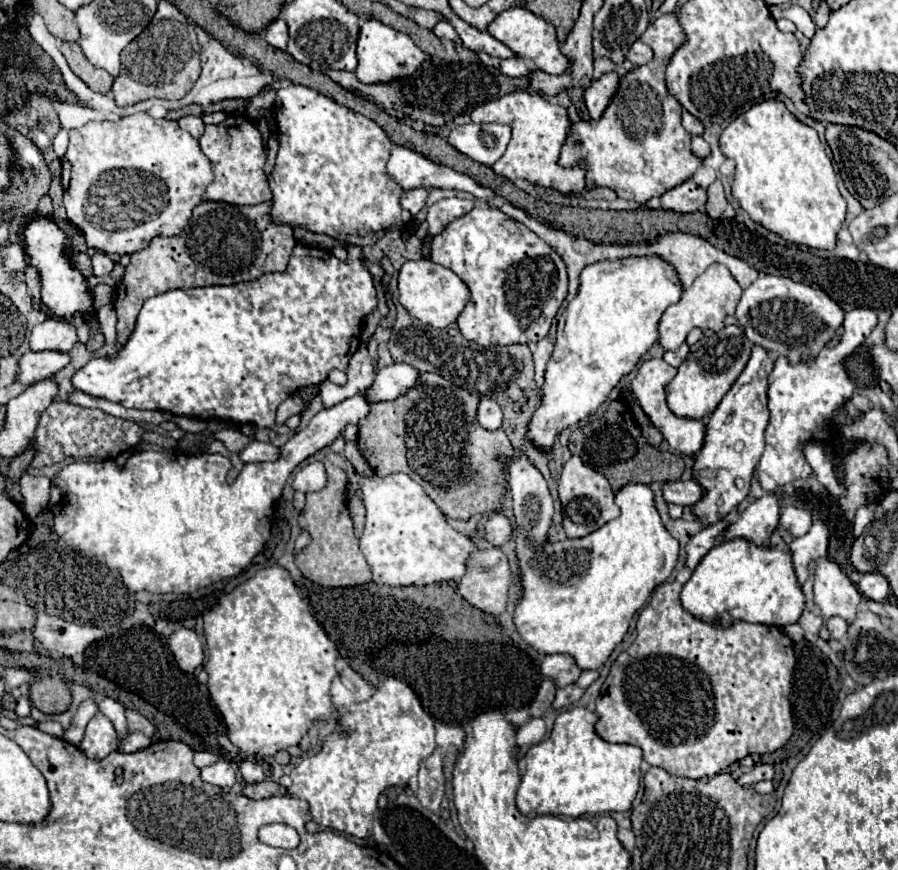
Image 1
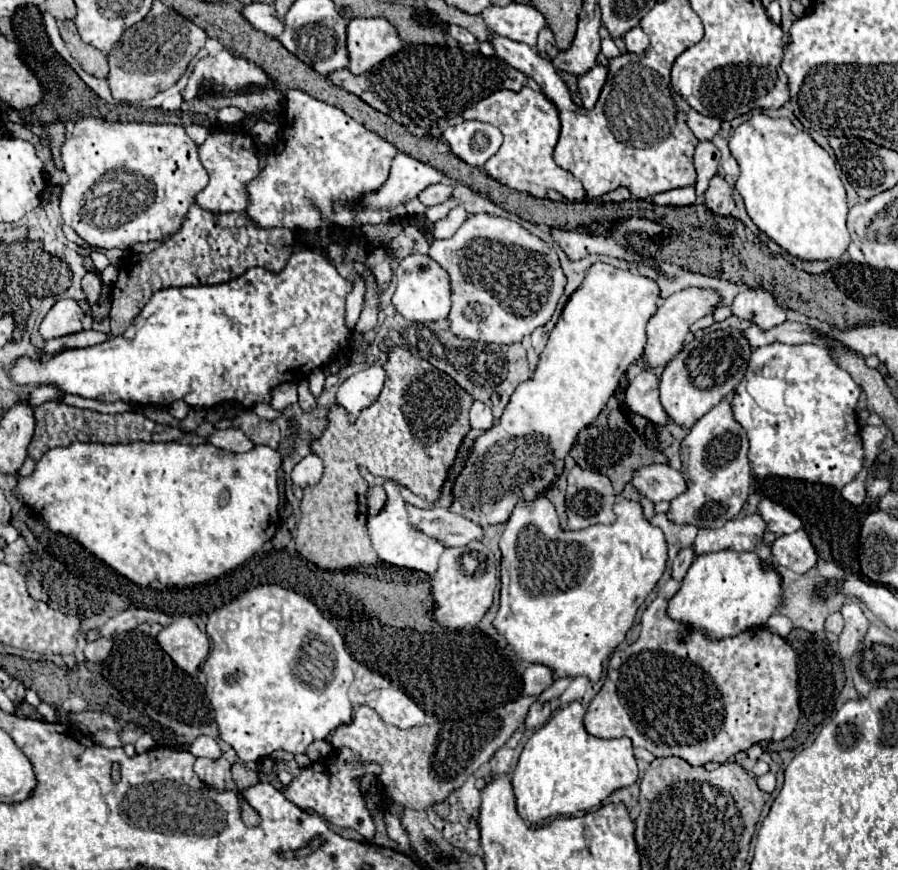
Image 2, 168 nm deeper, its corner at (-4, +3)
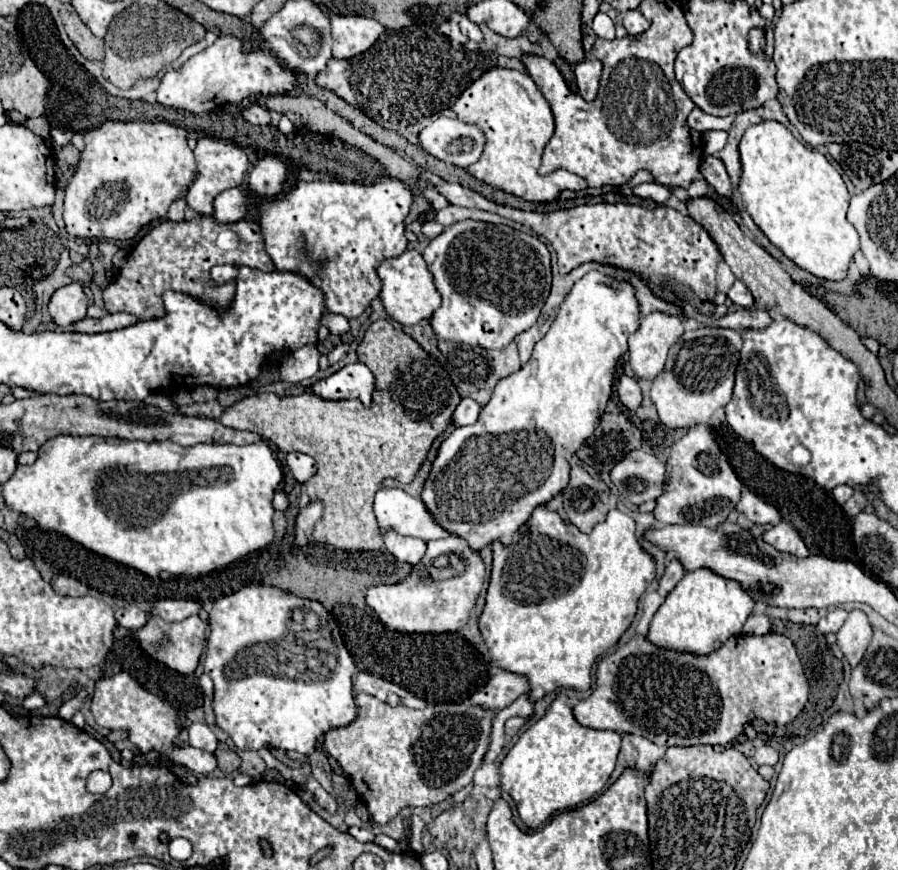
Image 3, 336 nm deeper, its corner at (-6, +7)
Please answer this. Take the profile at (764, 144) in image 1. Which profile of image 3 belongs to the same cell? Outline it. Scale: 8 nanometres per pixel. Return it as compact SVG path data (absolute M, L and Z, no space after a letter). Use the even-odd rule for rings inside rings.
M762 121L746 129L738 149L742 161L742 177L738 189L754 223L778 249L782 249L788 259L792 259L808 273L822 279L842 279L852 255L858 251L858 231L846 219L850 195L842 175L834 169L826 155L818 153L816 149L808 149L788 131L786 125L778 121Z

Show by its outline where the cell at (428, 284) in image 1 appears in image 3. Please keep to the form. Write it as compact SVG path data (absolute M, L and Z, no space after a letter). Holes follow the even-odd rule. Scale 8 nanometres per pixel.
M408 249L400 257L382 261L378 267L378 275L382 279L380 299L384 303L384 309L394 321L402 325L416 325L422 319L430 319L434 311L442 305L442 295L434 285L434 277L422 253L418 253L416 249Z

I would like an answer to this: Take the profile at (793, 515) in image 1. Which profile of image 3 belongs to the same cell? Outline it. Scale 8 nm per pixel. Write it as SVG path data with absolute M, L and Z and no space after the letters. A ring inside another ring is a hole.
M748 487L742 489L742 499L736 505L736 509L740 513L744 513L752 523L760 523L760 525L778 525L778 521L784 521L780 511L766 503L764 499L760 499L758 495L754 495Z

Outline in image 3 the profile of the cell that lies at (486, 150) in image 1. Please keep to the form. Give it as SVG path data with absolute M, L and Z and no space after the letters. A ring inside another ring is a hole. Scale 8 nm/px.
M440 117L420 133L420 147L456 167L476 163L486 147L486 135L478 125Z

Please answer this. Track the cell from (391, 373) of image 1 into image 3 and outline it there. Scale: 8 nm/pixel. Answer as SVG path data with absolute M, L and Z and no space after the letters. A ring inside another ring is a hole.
M350 363L328 379L314 383L314 393L322 399L358 399L370 407L374 385L376 379L364 363Z

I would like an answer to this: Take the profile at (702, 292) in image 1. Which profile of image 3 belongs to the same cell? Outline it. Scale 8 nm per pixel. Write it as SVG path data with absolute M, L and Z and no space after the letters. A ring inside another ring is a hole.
M654 311L646 315L640 329L628 339L628 355L634 373L642 379L654 379L666 363L668 349L682 337L684 319L680 315L668 315Z

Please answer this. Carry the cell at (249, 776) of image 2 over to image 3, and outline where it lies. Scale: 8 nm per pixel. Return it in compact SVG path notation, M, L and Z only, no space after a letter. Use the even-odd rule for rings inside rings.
M220 743L220 747L216 749L216 757L218 757L218 767L220 767L222 773L230 775L230 773L234 773L234 771L240 769L242 759L234 751L230 751L224 743Z

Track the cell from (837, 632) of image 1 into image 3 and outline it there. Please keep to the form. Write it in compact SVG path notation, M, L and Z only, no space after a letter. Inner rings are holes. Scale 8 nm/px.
M836 607L836 609L828 611L828 615L818 621L816 629L818 629L820 633L824 633L824 635L826 635L826 633L836 633L836 631L842 627L842 623L846 621L846 617L848 617L848 613L846 613L844 609Z

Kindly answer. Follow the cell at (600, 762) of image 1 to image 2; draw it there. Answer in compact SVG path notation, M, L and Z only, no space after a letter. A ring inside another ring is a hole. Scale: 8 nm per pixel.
M574 701L558 709L524 745L512 771L516 807L524 821L538 823L556 815L574 815L598 807L612 791L632 785L638 777L632 741L588 735L582 717L586 709Z

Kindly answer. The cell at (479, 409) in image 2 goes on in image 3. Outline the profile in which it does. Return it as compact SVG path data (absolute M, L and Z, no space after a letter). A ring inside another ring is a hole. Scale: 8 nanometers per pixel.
M462 399L452 415L452 423L454 425L472 425L474 421L478 421L480 409L482 405L478 405L474 399Z

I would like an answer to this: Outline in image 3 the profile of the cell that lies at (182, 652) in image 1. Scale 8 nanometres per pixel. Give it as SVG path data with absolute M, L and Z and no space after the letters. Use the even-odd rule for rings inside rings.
M150 615L148 623L142 629L138 629L138 641L140 641L140 647L144 649L144 653L148 653L152 659L162 661L170 669L188 675L188 673L196 671L200 655L204 651L206 625L202 623L202 619L198 615L188 617L184 621L178 621L178 623L168 623L164 619L160 619L160 617Z

